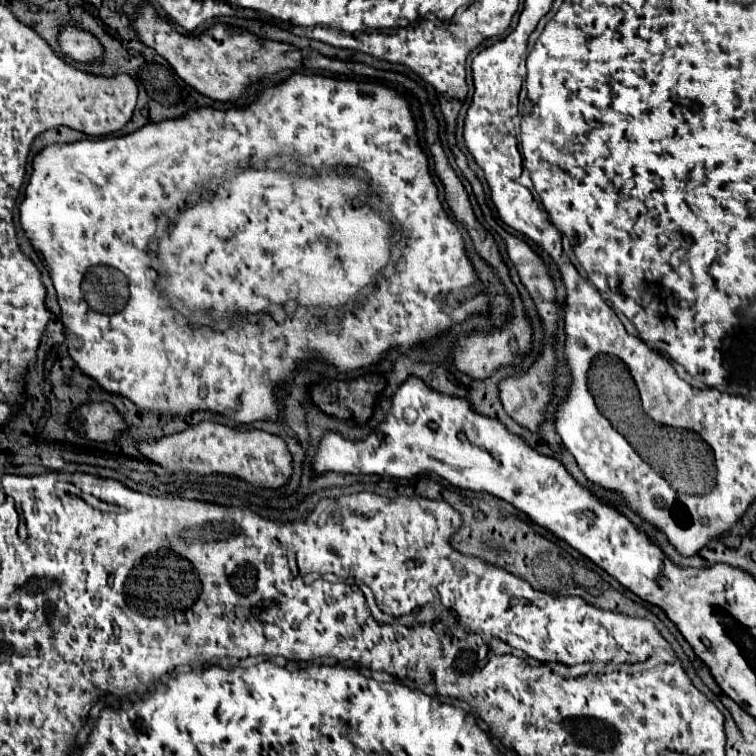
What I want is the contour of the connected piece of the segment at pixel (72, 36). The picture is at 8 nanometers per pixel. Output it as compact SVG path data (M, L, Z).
M64 25L58 33L58 45L64 55L78 63L94 63L104 57L104 47L98 39L80 27Z

